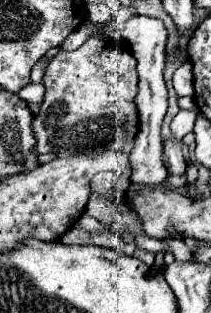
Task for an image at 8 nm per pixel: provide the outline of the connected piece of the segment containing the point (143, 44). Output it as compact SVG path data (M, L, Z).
M137 16L129 22L121 24L109 24L97 32L97 36L105 38L125 38L133 56L137 58L137 72L139 72L139 94L137 94L137 106L139 106L139 122L141 132L135 138L135 146L129 156L131 164L131 182L141 186L157 186L167 178L167 168L163 164L163 140L161 140L161 122L167 112L167 88L163 80L163 68L165 68L165 46L167 46L167 28L163 26L163 20L153 16Z

